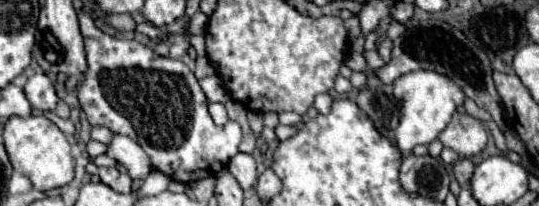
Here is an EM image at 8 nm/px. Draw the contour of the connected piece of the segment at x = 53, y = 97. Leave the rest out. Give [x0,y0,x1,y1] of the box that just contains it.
[25,74,59,112]

